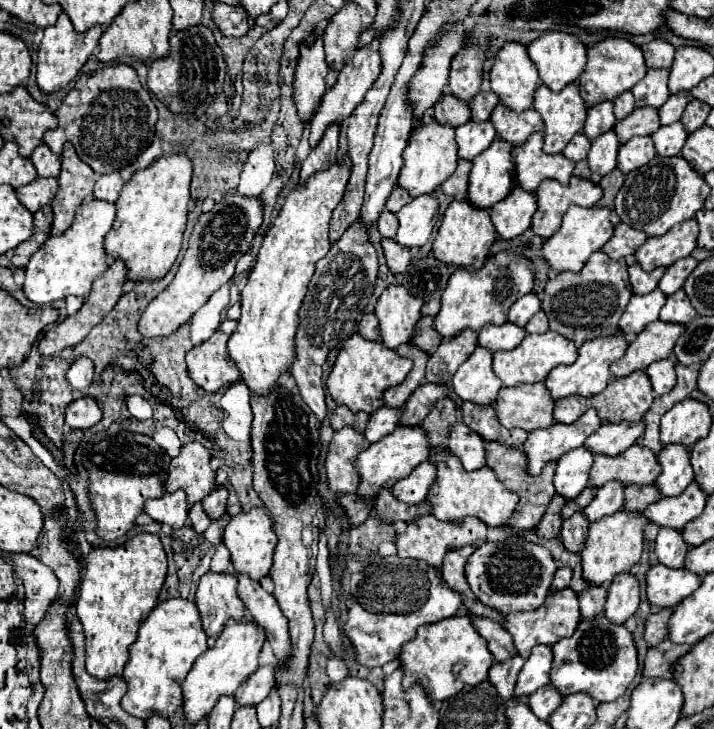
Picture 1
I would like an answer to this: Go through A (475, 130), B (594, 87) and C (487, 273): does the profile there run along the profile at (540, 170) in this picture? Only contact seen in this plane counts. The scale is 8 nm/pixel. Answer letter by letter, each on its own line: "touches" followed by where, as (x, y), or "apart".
A: apart
B: apart
C: apart

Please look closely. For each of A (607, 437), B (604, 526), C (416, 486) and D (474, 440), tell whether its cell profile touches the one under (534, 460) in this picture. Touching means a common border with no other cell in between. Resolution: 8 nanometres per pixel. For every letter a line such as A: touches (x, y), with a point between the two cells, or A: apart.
A: touches (591, 434)
B: apart
C: apart
D: apart

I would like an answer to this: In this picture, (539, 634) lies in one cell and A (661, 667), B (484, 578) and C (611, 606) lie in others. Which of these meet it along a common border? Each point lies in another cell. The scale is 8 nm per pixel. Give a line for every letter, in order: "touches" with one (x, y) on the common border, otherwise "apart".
A: apart
B: touches (529, 610)
C: apart

